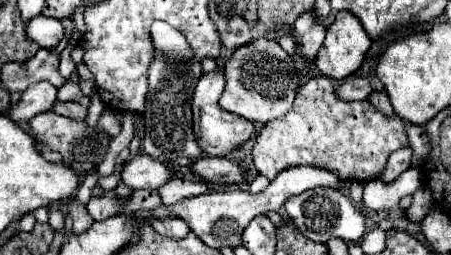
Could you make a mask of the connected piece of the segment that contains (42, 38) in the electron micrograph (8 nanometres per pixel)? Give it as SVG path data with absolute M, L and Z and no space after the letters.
M35 16L27 22L25 34L27 34L27 40L39 44L41 48L55 48L61 42L65 30L63 30L61 20L53 20L47 16Z

